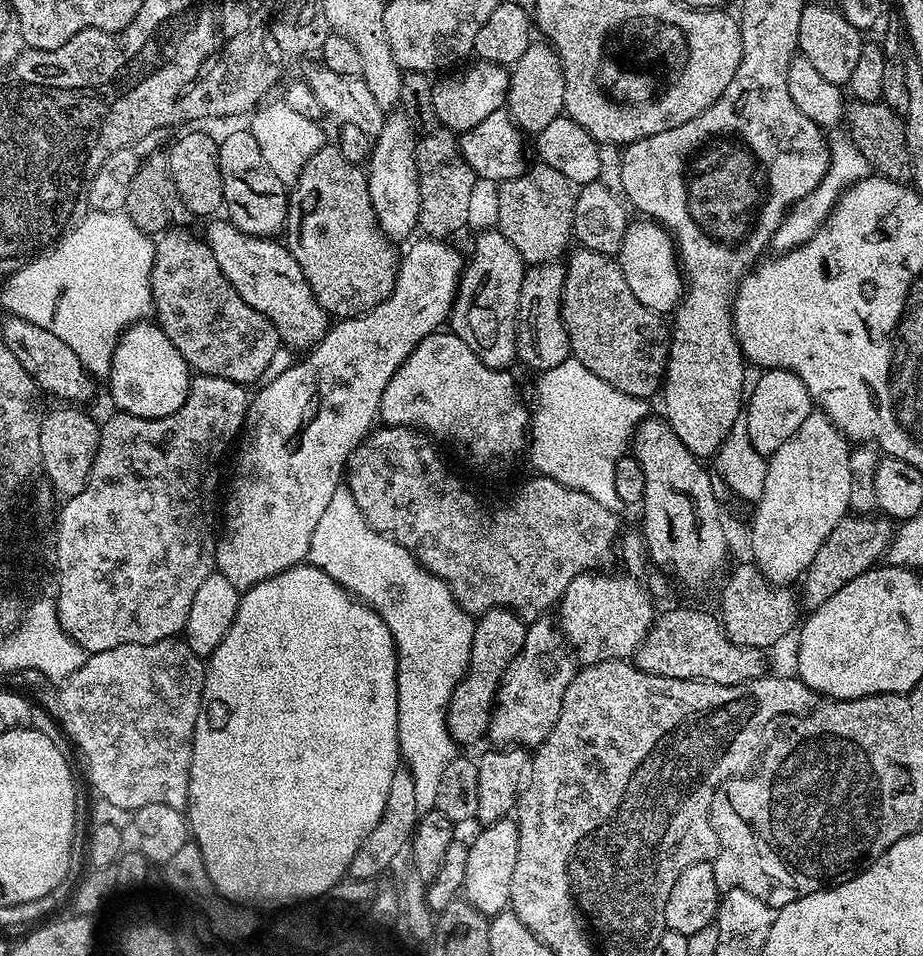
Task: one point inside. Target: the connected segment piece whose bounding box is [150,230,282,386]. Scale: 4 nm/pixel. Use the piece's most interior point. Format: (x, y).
(217, 334)

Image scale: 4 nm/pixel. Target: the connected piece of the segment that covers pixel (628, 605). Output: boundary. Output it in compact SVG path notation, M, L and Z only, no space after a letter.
M604 570L584 572L570 586L566 586L564 597L558 605L558 627L564 634L567 647L581 665L597 664L607 660L628 660L635 657L638 646L652 629L657 609L652 609L652 596L632 576L607 576Z

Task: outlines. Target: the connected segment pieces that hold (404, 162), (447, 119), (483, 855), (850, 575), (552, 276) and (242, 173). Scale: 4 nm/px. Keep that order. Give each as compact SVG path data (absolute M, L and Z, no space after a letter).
M392 110L384 117L384 125L374 138L372 155L366 161L370 202L380 223L380 230L393 242L407 241L420 223L420 175L416 165L418 133L406 114Z
M477 59L475 63L465 63L460 66L465 68L457 67L441 75L441 80L437 79L432 86L437 121L457 134L478 126L478 122L482 122L489 114L501 111L508 92L509 69L505 65L481 59Z
M512 818L485 824L468 844L466 882L462 896L478 911L491 918L505 911L510 904L510 882L514 878L514 862L518 862L520 829Z
M849 514L845 516L842 522L838 522L838 526L834 526L834 530L830 530L830 538L822 542L818 554L814 554L814 562L810 562L810 566L799 581L799 607L805 613L814 611L818 606L822 606L822 602L834 598L834 594L838 594L838 590L842 590L846 582L854 582L854 578L877 567L878 561L888 549L893 533L893 521L883 515Z
M560 262L529 264L520 287L520 305L516 307L516 354L519 363L529 364L537 373L566 362L572 355L564 319L560 317L560 292L564 289L565 265Z
M251 131L232 132L225 140L219 141L219 146L224 191L223 211L227 219L246 234L279 237L288 222L289 189L274 175L274 170L270 170L270 165L266 163L266 157L262 155L262 149L258 147Z

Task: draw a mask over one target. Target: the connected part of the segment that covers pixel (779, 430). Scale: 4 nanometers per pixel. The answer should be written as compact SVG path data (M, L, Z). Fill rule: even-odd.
M770 368L761 371L760 377L751 385L746 396L746 426L749 440L753 443L754 449L767 458L774 450L778 450L778 446L782 446L782 442L786 442L786 438L790 438L790 434L798 430L798 426L802 426L802 422L806 422L806 418L812 411L814 411L812 395L806 390L798 374L787 372L785 368Z

